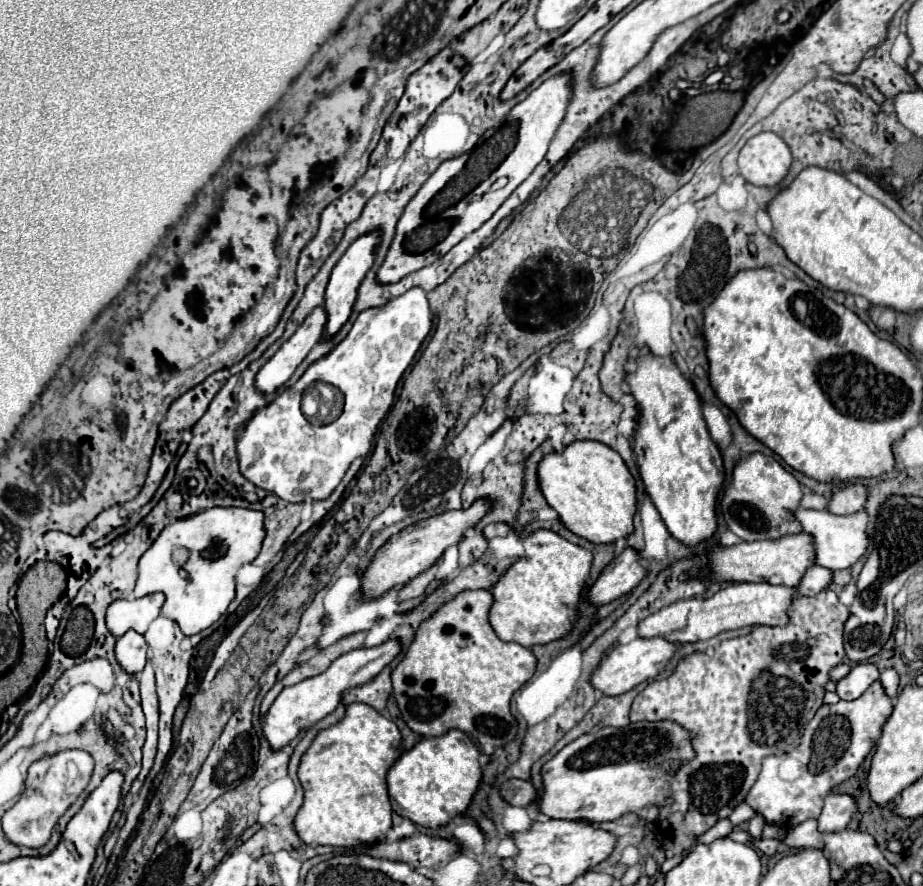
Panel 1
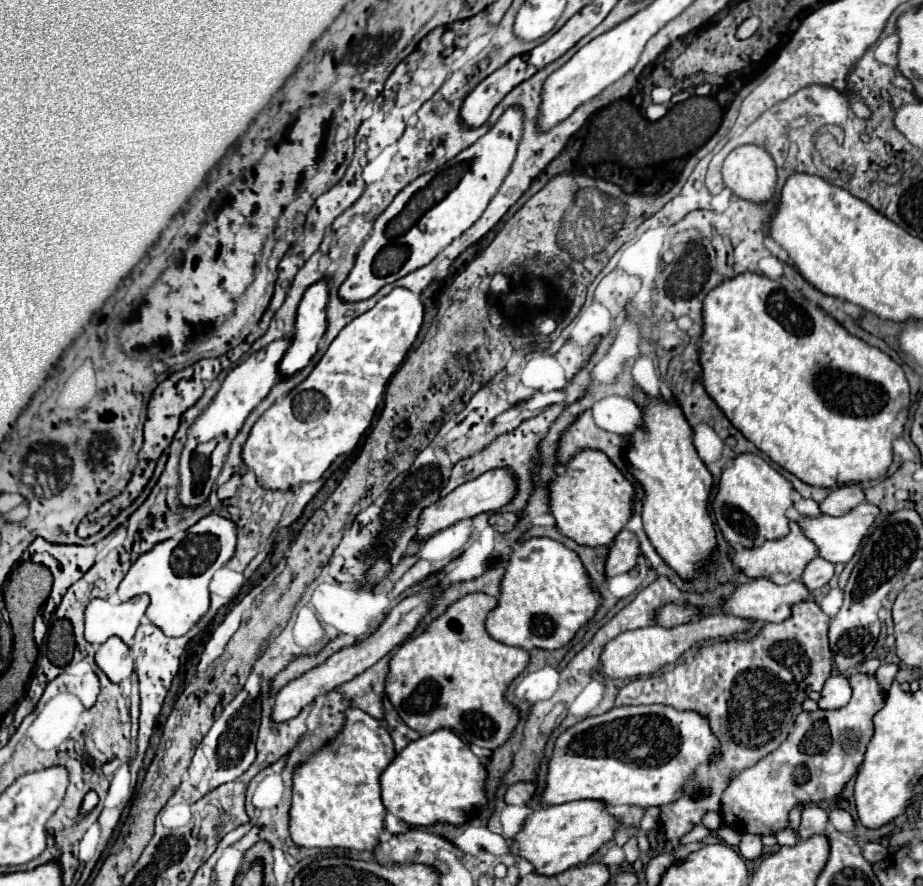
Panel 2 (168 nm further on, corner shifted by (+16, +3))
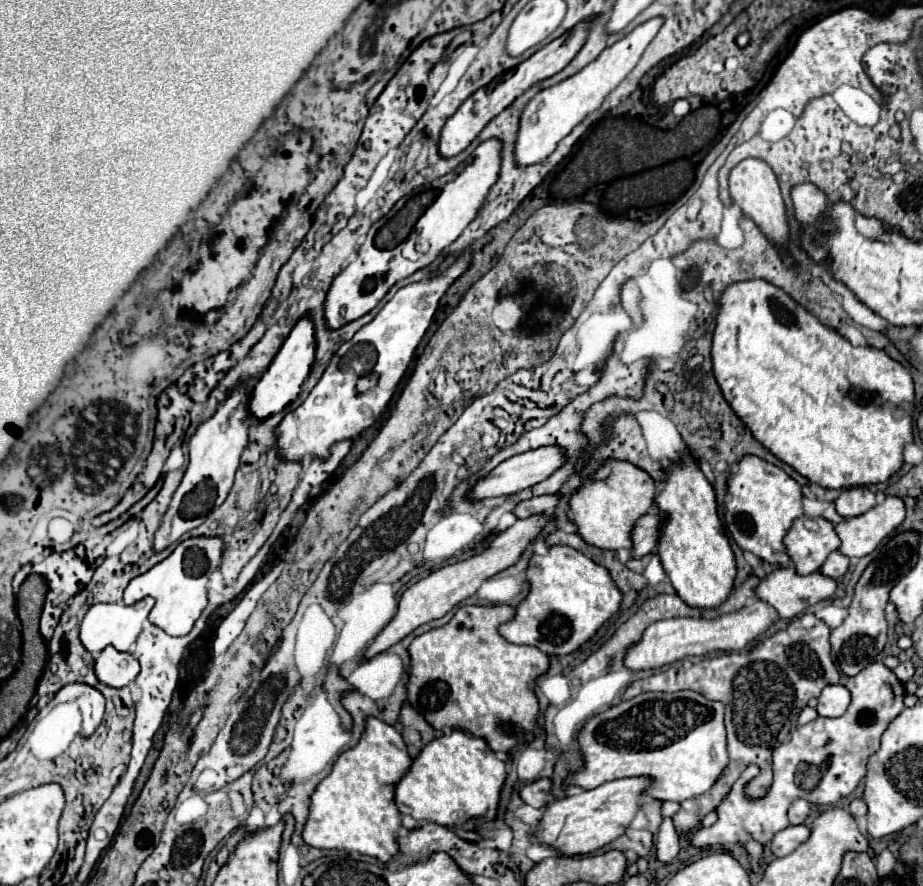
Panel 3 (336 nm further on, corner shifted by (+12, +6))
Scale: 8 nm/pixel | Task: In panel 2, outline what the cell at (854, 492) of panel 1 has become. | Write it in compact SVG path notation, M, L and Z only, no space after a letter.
M844 484L836 490L832 490L822 502L820 502L820 510L822 514L830 514L830 516L842 516L844 512L852 510L854 506L858 506L860 502L864 502L864 492L858 484Z

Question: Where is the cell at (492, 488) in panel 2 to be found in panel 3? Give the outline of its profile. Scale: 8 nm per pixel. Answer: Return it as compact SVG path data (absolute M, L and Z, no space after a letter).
M542 445L538 449L530 449L526 453L520 453L520 455L514 455L506 461L502 461L490 475L486 475L484 479L480 479L474 489L470 491L470 497L476 499L476 501L482 501L482 499L492 499L492 497L498 497L498 495L510 495L510 493L518 493L526 487L532 487L540 481L544 481L546 477L550 477L556 469L560 469L562 465L566 463L566 455L564 455L564 449L558 447L558 445Z

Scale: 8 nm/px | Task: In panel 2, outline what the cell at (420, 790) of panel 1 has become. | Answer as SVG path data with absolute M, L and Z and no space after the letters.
M440 728L428 736L420 736L418 740L410 742L402 752L396 754L396 758L386 766L386 770L380 776L380 788L382 788L382 802L388 812L398 816L410 826L432 826L436 822L448 822L454 826L460 826L468 822L468 818L486 804L486 796L482 790L486 778L486 770L478 756L472 754L472 750L448 728Z

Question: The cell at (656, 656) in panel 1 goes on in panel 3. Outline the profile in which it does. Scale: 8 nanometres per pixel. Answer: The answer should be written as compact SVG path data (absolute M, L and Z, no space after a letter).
M752 601L746 607L742 607L736 613L722 615L718 619L706 621L706 619L666 619L652 623L646 631L640 643L632 645L626 653L624 665L632 671L640 669L658 669L662 665L674 663L678 659L690 657L690 655L708 655L716 651L740 651L750 641L754 641L758 635L762 635L766 629L770 629L778 621L778 611L768 605L766 601Z

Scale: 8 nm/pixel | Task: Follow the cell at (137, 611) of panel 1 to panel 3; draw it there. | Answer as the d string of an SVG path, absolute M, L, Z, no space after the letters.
M144 597L142 601L134 603L134 605L124 605L124 603L100 603L100 605L92 605L92 609L88 609L82 625L80 625L80 641L86 647L86 651L100 653L104 647L112 645L118 651L128 651L130 645L136 641L136 637L142 631L142 623L146 621L150 609L154 607L154 599L152 597Z

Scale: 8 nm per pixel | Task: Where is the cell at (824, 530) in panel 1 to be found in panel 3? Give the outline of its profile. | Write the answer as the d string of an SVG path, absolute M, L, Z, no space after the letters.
M886 497L868 513L860 517L846 519L836 525L836 533L842 541L840 553L850 559L860 559L870 555L884 537L894 533L894 529L904 521L906 507L900 497Z

